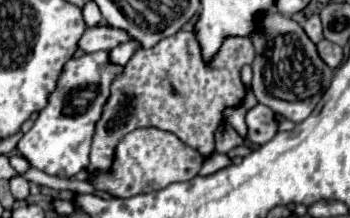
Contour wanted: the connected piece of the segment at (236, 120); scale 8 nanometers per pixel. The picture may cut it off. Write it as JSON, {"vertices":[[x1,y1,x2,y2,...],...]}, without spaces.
{"vertices":[[242,104,226,108,222,116,224,116,224,122,226,122,226,124,230,124,230,126,234,126,234,128,236,128,236,132,238,132,240,136,246,136,246,124,244,124,246,108,244,108]]}

